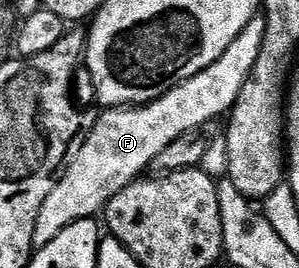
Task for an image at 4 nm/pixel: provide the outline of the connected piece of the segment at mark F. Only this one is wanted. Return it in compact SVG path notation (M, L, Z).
M255 16L236 36L236 40L227 50L212 63L206 70L200 71L196 76L184 80L176 88L172 88L164 96L156 100L147 102L144 106L123 106L121 108L106 108L97 115L94 126L87 133L86 139L82 142L82 147L74 153L73 158L66 163L66 170L62 174L62 179L52 188L48 195L48 200L44 200L44 208L40 208L40 216L36 216L36 230L32 232L32 240L35 247L41 248L52 244L68 224L76 224L76 220L94 218L101 215L106 209L106 205L128 184L139 181L153 167L156 156L172 144L184 132L192 132L196 128L210 124L213 118L229 115L230 109L236 104L240 96L240 88L248 80L252 68L256 64L256 56L260 56L260 44L264 44L264 28L266 27L265 17Z

